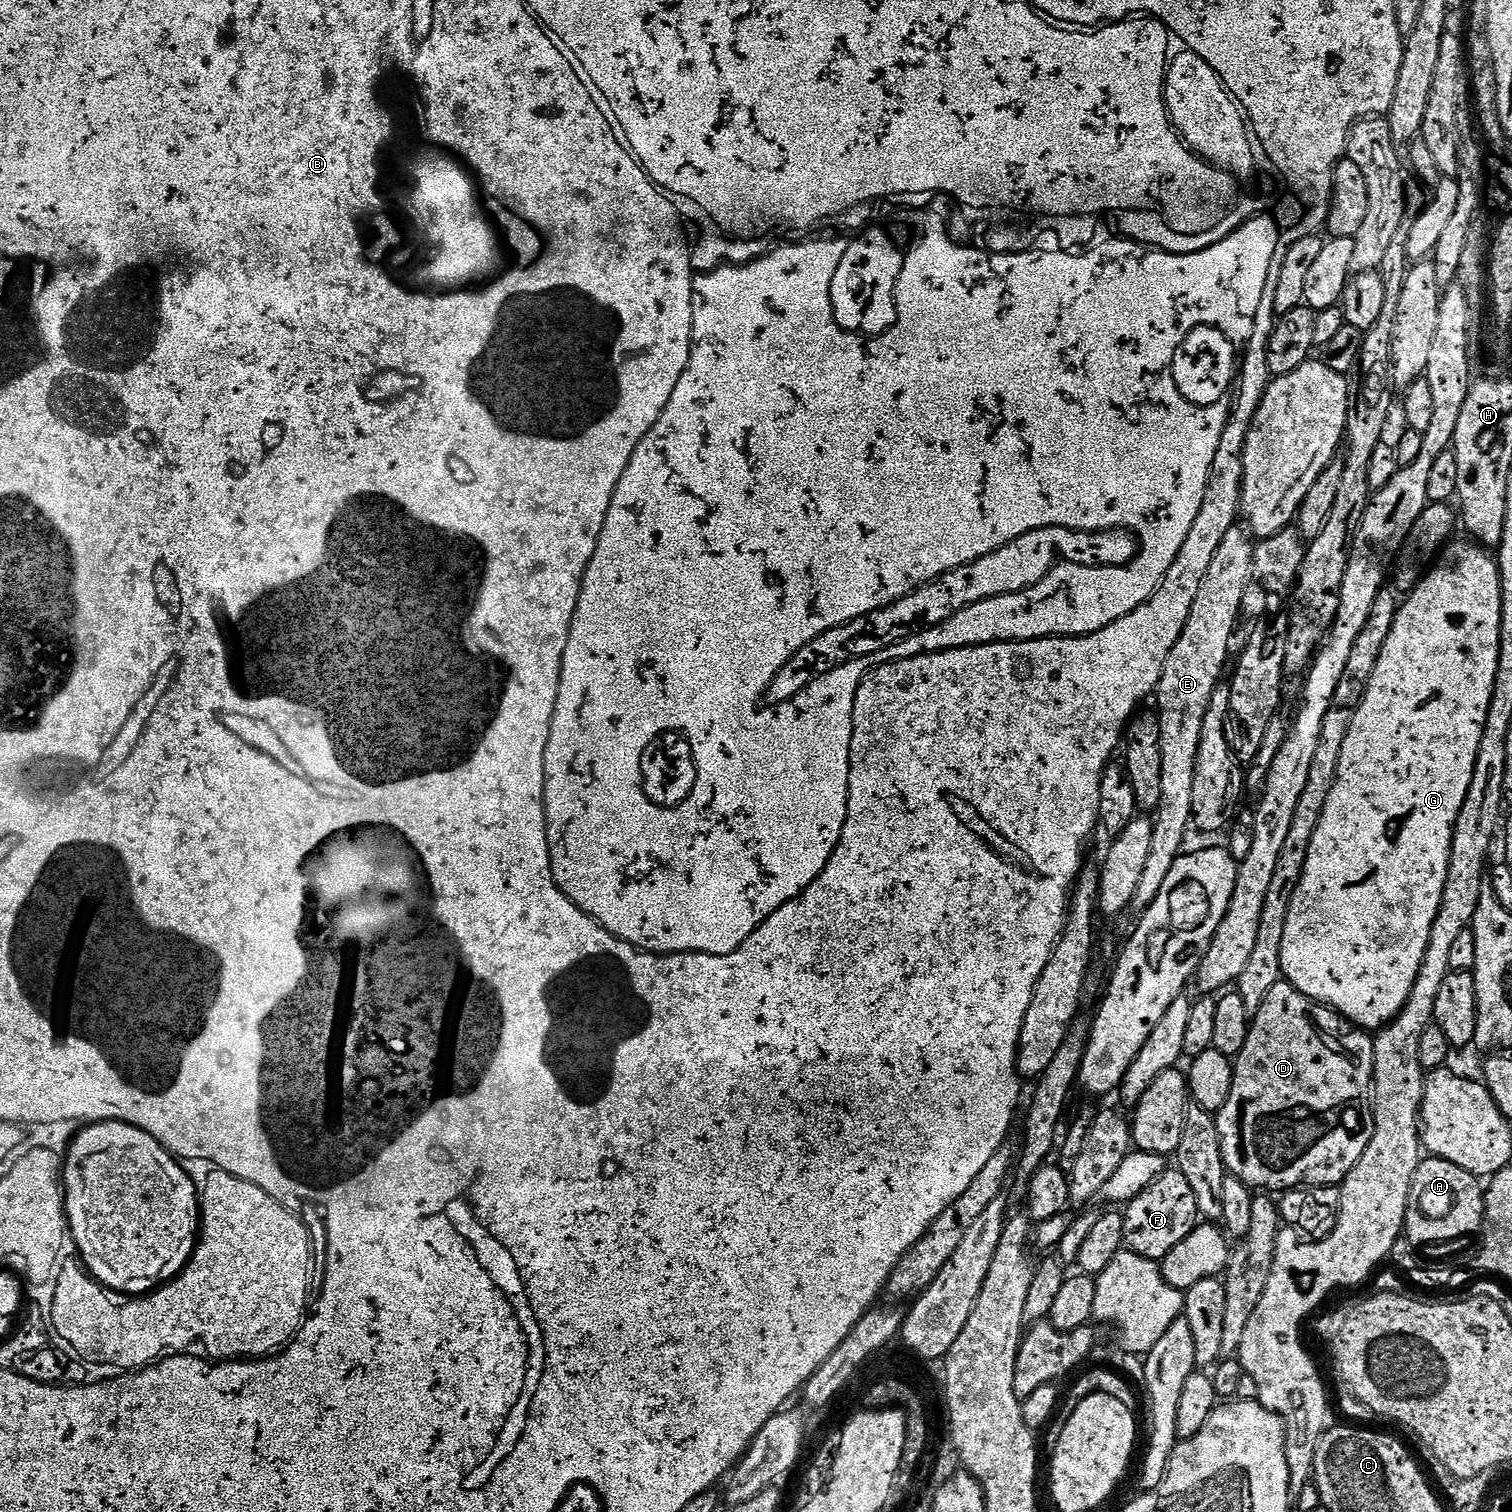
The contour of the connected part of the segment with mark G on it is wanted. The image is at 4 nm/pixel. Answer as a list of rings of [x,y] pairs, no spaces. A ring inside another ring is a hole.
[[[1475,542],[1456,543],[1449,543],[1443,549],[1442,555],[1435,561],[1436,568],[1427,569],[1424,579],[1416,585],[1416,589],[1407,593],[1405,600],[1408,601],[1405,604],[1403,601],[1396,609],[1390,638],[1386,638],[1386,646],[1382,646],[1382,654],[1378,654],[1378,666],[1374,666],[1374,674],[1366,686],[1366,694],[1356,708],[1354,722],[1350,722],[1350,734],[1346,734],[1346,742],[1342,742],[1334,790],[1330,790],[1330,798],[1326,798],[1326,810],[1322,810],[1318,830],[1314,830],[1310,854],[1306,854],[1306,866],[1302,870],[1298,890],[1294,890],[1294,898],[1286,914],[1286,930],[1282,933],[1283,979],[1293,984],[1303,996],[1309,996],[1325,1009],[1333,1008],[1334,1011],[1341,1012],[1339,1015],[1343,1019],[1349,1020],[1361,1030],[1379,1030],[1390,1023],[1400,1013],[1402,1006],[1406,1006],[1410,990],[1414,990],[1422,958],[1426,958],[1430,930],[1442,906],[1446,874],[1450,870],[1454,826],[1474,778],[1478,746],[1482,742],[1482,730],[1486,726],[1486,714],[1490,710],[1490,698],[1494,694],[1494,678],[1498,674],[1502,626],[1500,566],[1497,557],[1489,549]]]

